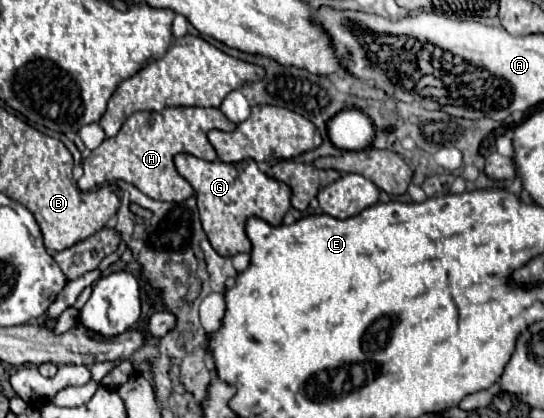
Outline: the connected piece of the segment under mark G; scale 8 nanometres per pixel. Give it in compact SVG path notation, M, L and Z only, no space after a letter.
M191 154L175 156L177 172L195 188L197 206L203 230L211 246L221 256L235 256L239 252L249 252L249 238L245 234L245 222L251 216L257 216L271 226L279 226L283 216L291 208L291 188L275 178L265 176L255 160L243 160L237 164L225 164L221 160L207 162Z

